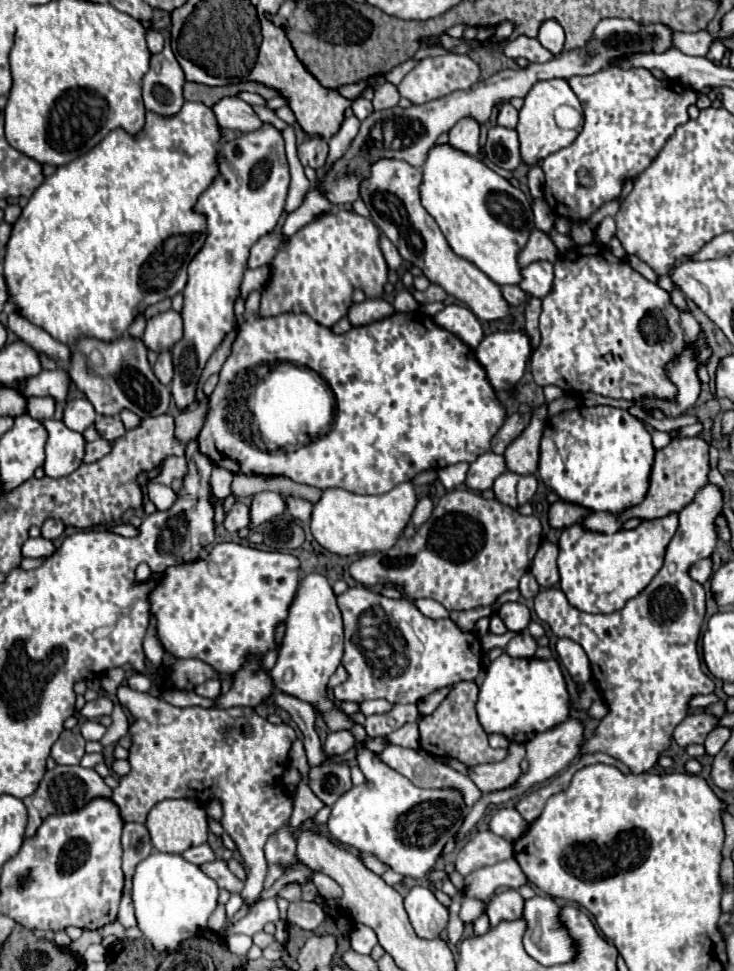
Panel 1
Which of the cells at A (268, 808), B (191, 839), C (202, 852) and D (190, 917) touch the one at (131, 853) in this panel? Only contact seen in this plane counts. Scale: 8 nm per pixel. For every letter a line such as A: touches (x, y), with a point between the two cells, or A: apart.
A: touches (134, 822)
B: touches (149, 836)
C: apart
D: touches (141, 861)

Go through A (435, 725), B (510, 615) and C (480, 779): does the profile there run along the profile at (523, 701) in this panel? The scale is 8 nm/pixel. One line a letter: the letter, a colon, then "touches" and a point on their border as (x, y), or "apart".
A: touches (477, 715)
B: apart
C: touches (517, 742)

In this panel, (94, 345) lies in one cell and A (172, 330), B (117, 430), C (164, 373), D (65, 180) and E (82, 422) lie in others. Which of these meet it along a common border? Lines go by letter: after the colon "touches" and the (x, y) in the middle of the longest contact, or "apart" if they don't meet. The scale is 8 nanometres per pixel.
A: touches (144, 344)
B: touches (108, 415)
C: touches (157, 378)
D: touches (98, 339)
E: touches (92, 405)

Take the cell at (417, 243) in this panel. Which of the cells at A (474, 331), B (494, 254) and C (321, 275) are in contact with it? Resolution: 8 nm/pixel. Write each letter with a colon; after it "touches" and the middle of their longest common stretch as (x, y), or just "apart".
A: touches (471, 310)
B: touches (447, 240)
C: touches (375, 224)

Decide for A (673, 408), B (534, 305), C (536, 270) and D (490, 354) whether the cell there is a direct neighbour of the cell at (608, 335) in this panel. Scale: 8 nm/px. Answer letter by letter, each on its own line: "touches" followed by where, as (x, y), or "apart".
A: touches (670, 381)
B: touches (538, 326)
C: touches (552, 284)
D: touches (528, 362)

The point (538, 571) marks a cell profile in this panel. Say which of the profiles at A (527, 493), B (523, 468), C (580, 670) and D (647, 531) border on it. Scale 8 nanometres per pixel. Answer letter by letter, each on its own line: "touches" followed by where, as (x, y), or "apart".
A: apart
B: apart
C: apart
D: touches (557, 565)

